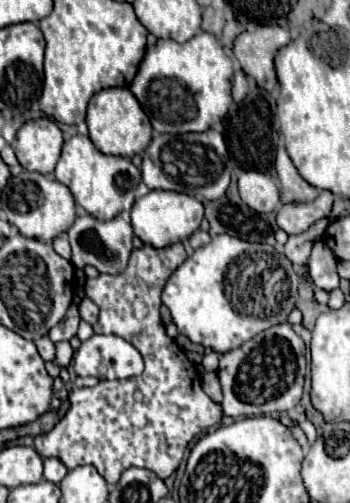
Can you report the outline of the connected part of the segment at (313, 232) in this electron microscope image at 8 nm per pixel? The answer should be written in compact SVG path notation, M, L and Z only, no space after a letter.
M321 218L321 220L315 222L309 230L305 230L305 232L301 232L301 234L289 236L289 240L287 240L287 244L285 244L285 256L287 256L293 264L297 264L297 266L305 266L313 242L317 240L319 232L325 232L325 230L327 230L329 222L331 222L329 218Z

